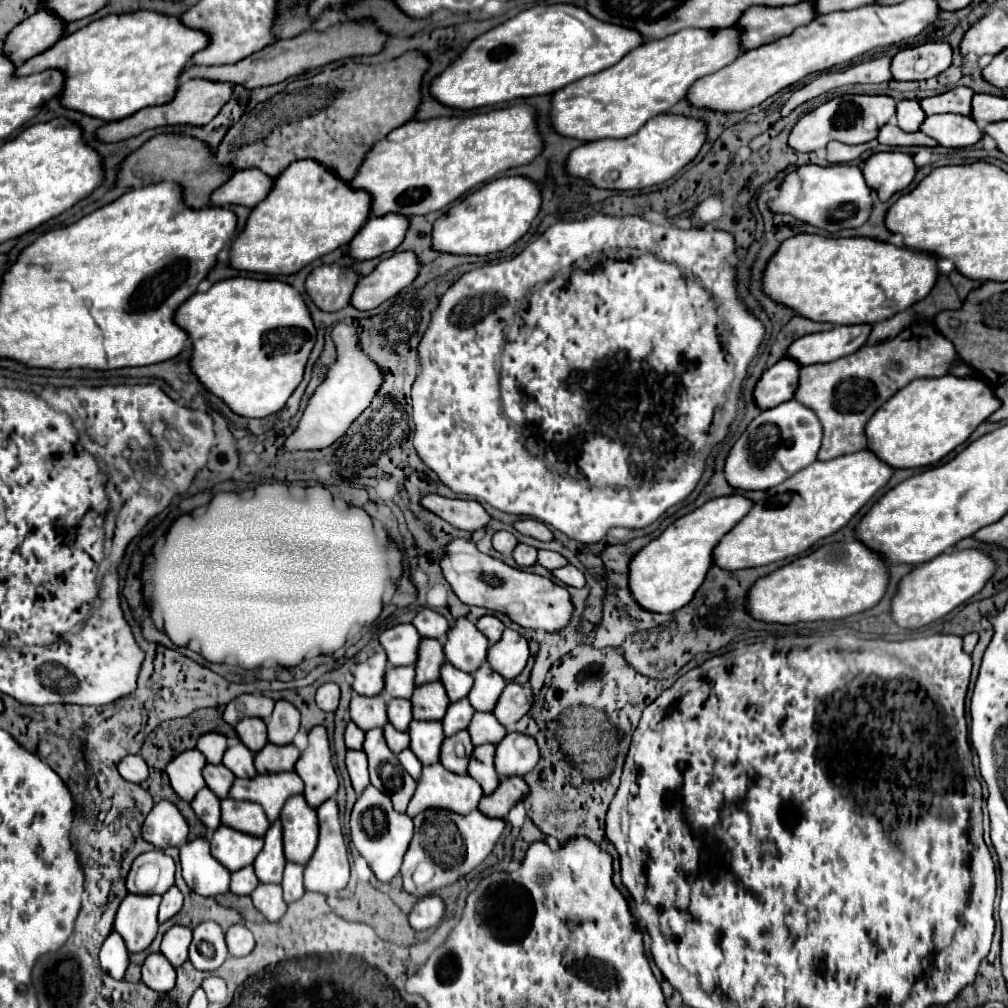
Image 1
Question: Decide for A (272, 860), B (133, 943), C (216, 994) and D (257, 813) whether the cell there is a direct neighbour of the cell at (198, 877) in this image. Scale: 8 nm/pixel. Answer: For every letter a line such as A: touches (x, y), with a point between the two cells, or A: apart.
A: apart
B: apart
C: apart
D: apart

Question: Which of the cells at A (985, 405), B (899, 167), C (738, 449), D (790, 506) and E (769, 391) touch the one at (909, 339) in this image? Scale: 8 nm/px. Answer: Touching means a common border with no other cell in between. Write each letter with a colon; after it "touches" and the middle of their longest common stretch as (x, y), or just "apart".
A: touches (892, 396)
B: apart
C: touches (818, 418)
D: touches (842, 454)
E: touches (799, 382)

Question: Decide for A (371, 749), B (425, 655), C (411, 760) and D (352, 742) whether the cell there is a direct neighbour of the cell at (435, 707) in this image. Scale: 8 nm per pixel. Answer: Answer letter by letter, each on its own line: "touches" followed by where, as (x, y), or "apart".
A: apart
B: touches (427, 682)
C: apart
D: apart

